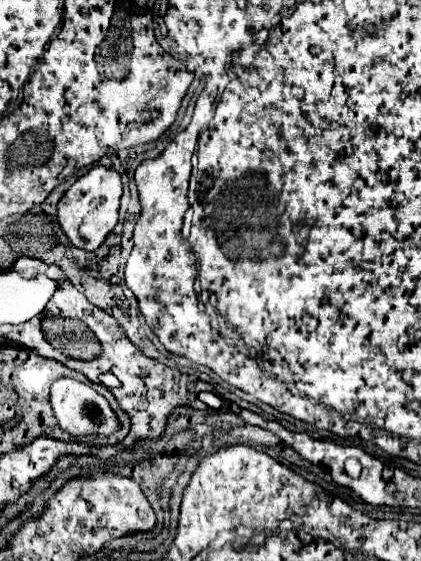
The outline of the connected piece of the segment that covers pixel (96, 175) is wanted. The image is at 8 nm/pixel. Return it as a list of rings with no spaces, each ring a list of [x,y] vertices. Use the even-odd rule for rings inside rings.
[[[96,165],[84,177],[80,177],[58,203],[58,221],[72,245],[84,249],[98,249],[106,235],[118,221],[118,205],[122,197],[120,175],[112,167]]]

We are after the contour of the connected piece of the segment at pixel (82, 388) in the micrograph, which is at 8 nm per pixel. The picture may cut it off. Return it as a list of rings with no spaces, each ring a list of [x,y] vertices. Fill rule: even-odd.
[[[62,377],[62,379],[54,381],[52,389],[50,389],[50,405],[52,405],[54,417],[56,417],[58,425],[60,425],[60,429],[64,429],[72,437],[80,437],[80,435],[112,435],[122,427],[116,413],[108,405],[108,401],[100,393],[96,393],[90,385],[80,383],[76,379]]]

